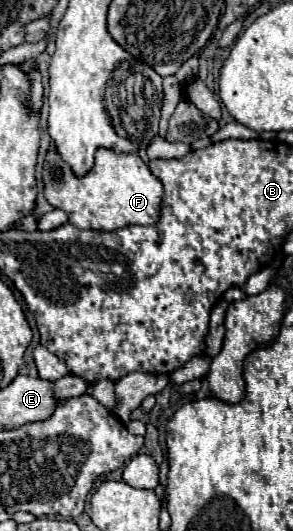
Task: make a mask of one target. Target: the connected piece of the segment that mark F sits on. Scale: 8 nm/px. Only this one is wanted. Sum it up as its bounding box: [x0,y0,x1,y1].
[41,143,163,231]

